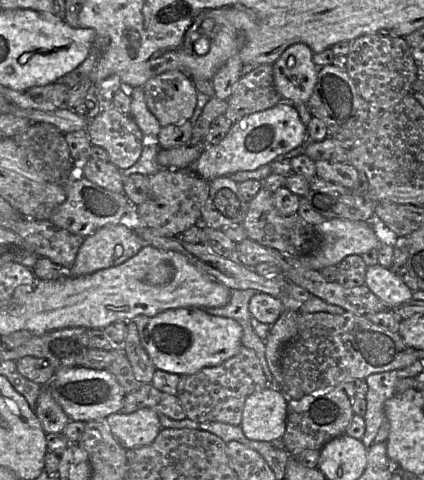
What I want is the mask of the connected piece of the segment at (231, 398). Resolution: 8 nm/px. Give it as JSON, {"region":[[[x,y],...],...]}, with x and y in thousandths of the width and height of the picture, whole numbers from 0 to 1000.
{"region":[[[571,719],[561,738],[524,758],[479,767],[453,781],[425,783],[415,827],[446,875],[465,881],[521,879],[566,888],[580,829],[627,806],[630,790],[599,731]]]}

